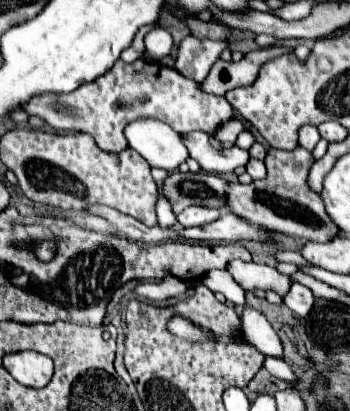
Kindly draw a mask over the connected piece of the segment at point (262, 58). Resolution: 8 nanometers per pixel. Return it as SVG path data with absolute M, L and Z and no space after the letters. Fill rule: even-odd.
M271 46L271 48L261 48L257 52L249 52L243 56L241 62L215 62L209 76L199 84L203 92L209 94L217 94L223 96L225 92L237 88L237 86L247 86L247 82L253 82L253 78L257 78L257 70L261 66L261 62L267 62L269 58L281 56L285 52L291 52L289 48L281 48L281 46Z

